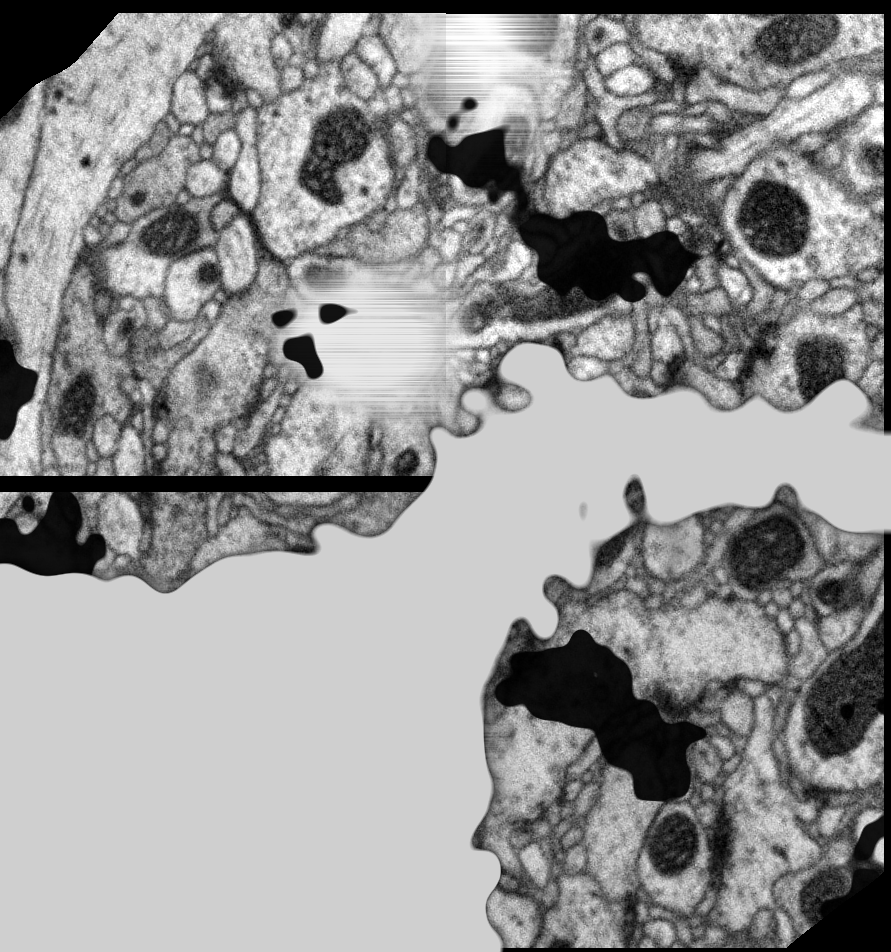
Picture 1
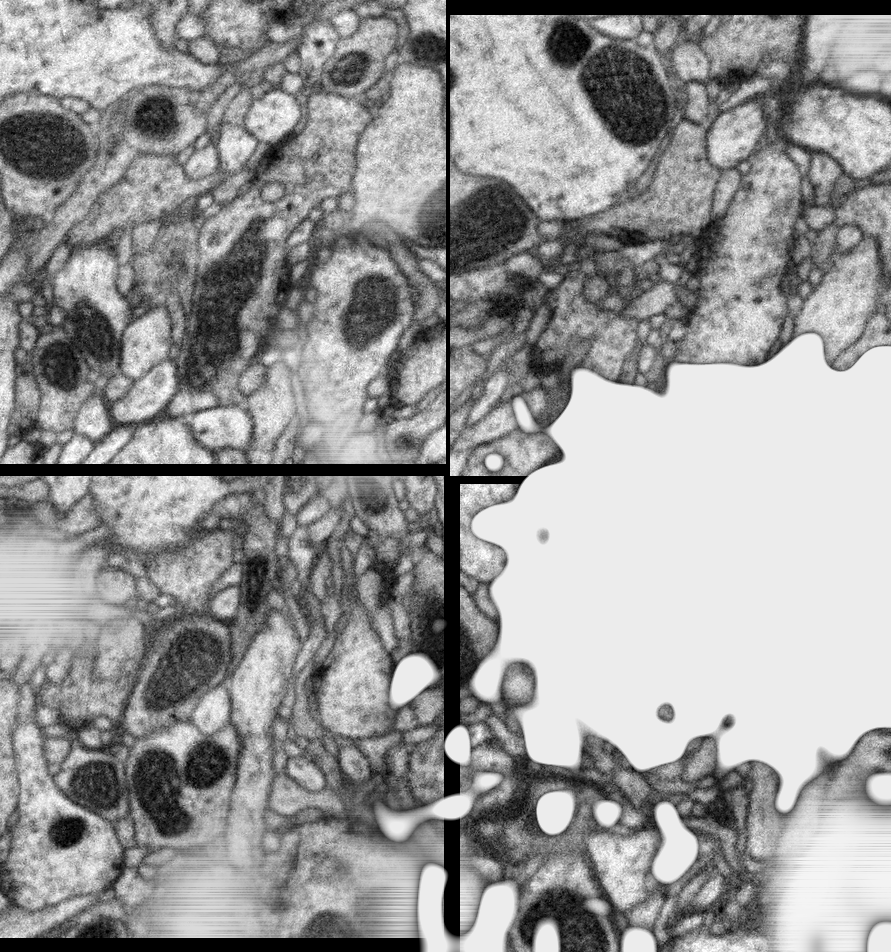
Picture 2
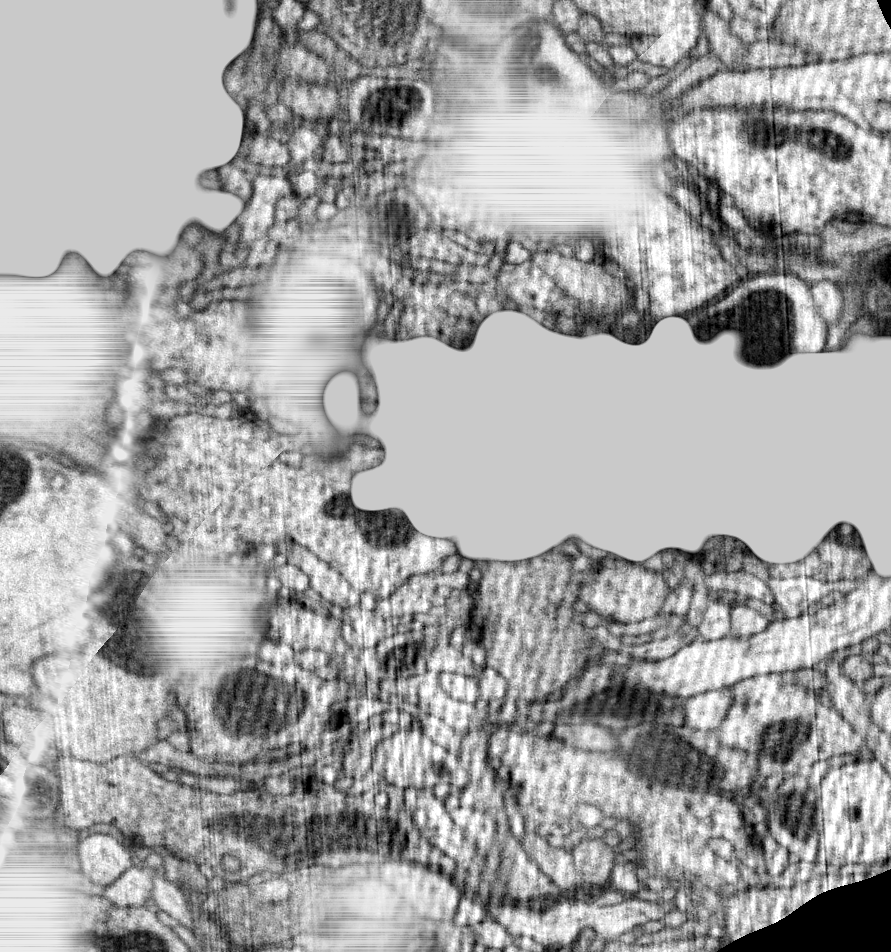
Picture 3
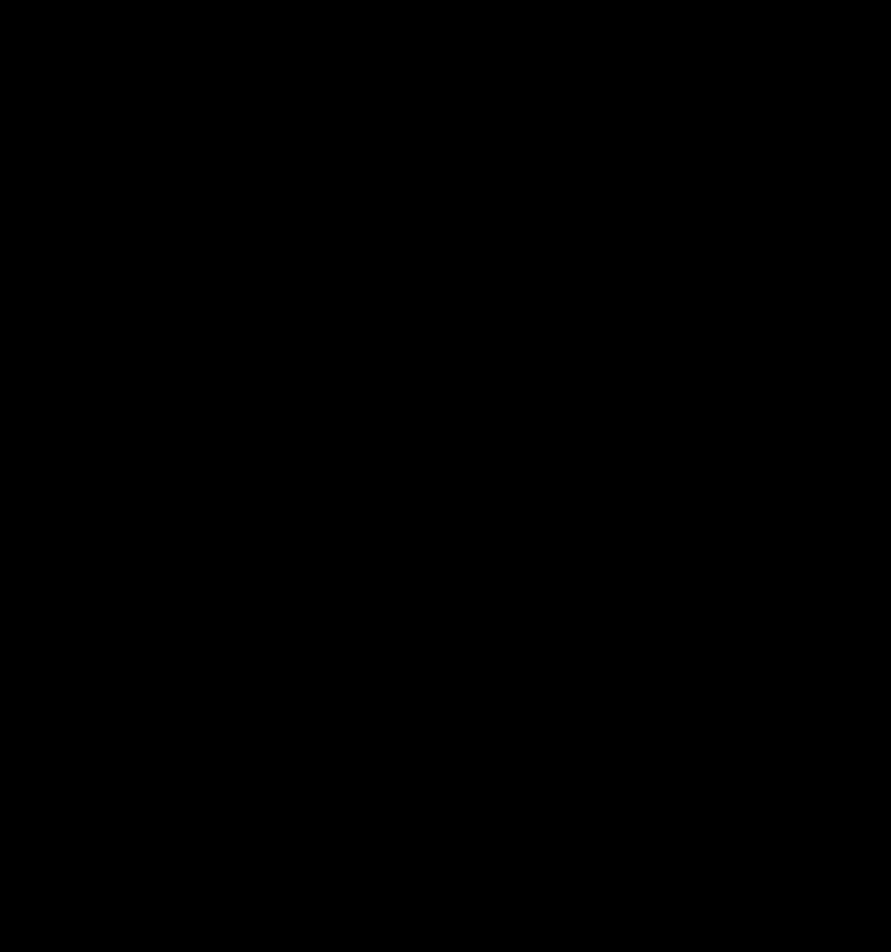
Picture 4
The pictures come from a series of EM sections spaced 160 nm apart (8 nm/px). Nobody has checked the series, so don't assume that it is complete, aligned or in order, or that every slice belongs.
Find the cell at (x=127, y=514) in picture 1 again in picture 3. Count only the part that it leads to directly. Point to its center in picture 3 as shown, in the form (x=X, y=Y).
(x=102, y=857)

